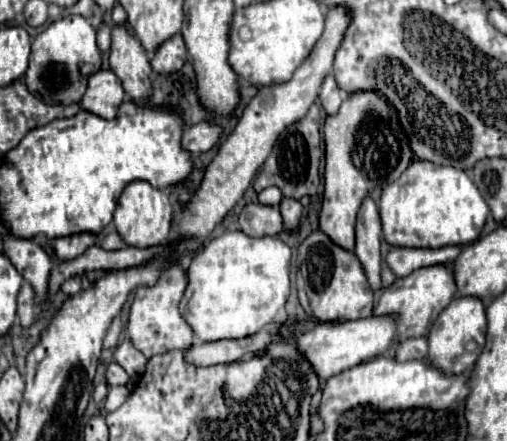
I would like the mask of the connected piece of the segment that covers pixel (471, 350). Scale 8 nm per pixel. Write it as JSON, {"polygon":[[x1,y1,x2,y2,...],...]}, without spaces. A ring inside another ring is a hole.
{"polygon":[[477,297,453,299,449,307,445,307,445,311,441,311,437,321,433,323,433,329,429,333,429,357,425,363,433,363,433,367,437,367,437,371,445,371,445,375,461,375,469,371,485,345,485,329,487,319,481,299]]}

